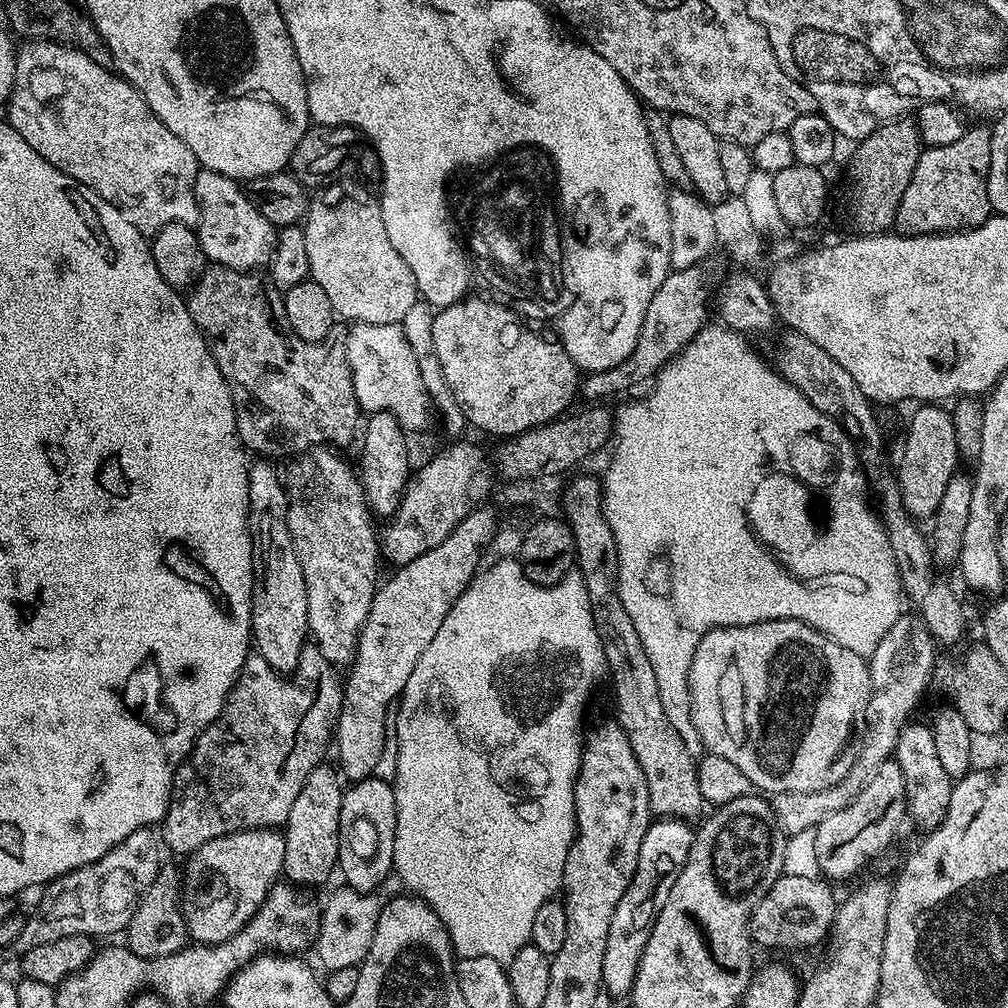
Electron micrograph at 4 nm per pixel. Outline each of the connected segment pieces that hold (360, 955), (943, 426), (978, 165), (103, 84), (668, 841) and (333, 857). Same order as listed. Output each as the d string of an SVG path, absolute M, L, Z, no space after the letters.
M343 890L344 892L336 892L325 903L322 908L322 917L320 919L320 935L316 938L314 945L314 953L320 959L320 964L324 970L328 972L337 972L343 968L356 968L368 955L369 948L373 947L374 938L377 939L378 933L376 923L380 917L381 901L376 901L375 895L367 892L353 892L351 890Z
M928 402L920 408L912 416L912 421L908 424L908 437L904 440L904 453L900 456L900 472L898 471L898 479L900 481L900 489L902 490L902 502L906 506L906 510L913 518L921 518L927 516L932 518L939 510L939 503L942 502L942 496L946 491L947 483L950 482L953 475L958 472L956 460L960 456L960 451L956 445L956 435L954 434L954 422L952 421L951 411L945 410L943 407L937 406L935 403Z
M969 127L958 138L958 142L950 142L950 146L937 148L925 147L918 158L918 166L914 166L914 178L910 178L910 186L906 186L906 194L902 194L902 202L896 211L895 227L906 236L930 236L947 234L970 228L977 228L993 215L992 204L988 200L988 167L990 166L991 127Z
M32 38L27 41L24 49L22 47L16 53L16 76L13 78L13 90L6 103L6 119L46 162L50 162L58 170L62 170L70 178L77 180L79 184L90 186L106 202L110 202L123 216L135 227L145 234L155 234L162 226L170 222L182 222L183 224L195 225L200 218L200 205L196 202L196 173L198 165L190 146L182 142L171 130L166 127L160 119L150 110L150 106L144 101L144 95L140 93L131 82L117 74L112 68L104 68L94 58L90 58L77 48L70 48L66 44L58 44L55 40L41 40Z
M656 818L649 823L642 846L638 850L636 872L626 894L622 894L622 902L618 902L614 910L614 918L610 918L610 930L602 958L602 984L610 995L627 997L631 993L652 926L666 906L670 890L674 890L674 882L678 882L680 871L684 869L693 835L693 825L683 820Z
M324 762L317 764L310 778L306 778L302 794L298 794L298 798L294 798L294 806L290 806L290 818L283 829L283 875L296 886L324 884L328 875L338 868L338 830L345 789L340 788L341 777L337 769L327 768L326 765Z

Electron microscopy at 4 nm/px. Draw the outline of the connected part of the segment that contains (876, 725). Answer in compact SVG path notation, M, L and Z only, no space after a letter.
M900 672L892 674L871 674L872 692L862 718L866 720L866 736L860 744L860 750L852 764L850 773L839 782L837 788L829 786L819 792L781 792L774 800L774 816L779 827L785 833L795 834L804 828L815 828L830 814L844 809L853 800L864 784L878 774L878 766L889 759L895 751L895 745L900 731L909 721L908 717L917 706L926 688L932 680L927 676L908 676Z

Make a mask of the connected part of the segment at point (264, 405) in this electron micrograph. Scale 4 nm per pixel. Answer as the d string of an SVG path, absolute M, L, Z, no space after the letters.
M205 267L204 273L187 293L186 303L190 318L194 318L218 370L232 390L236 431L245 449L264 458L291 457L324 445L342 448L353 440L362 424L362 409L354 394L343 339L329 338L319 340L317 344L307 344L298 338L286 318L284 302L277 289L266 280L264 284L260 274L252 270L239 272L236 268Z

